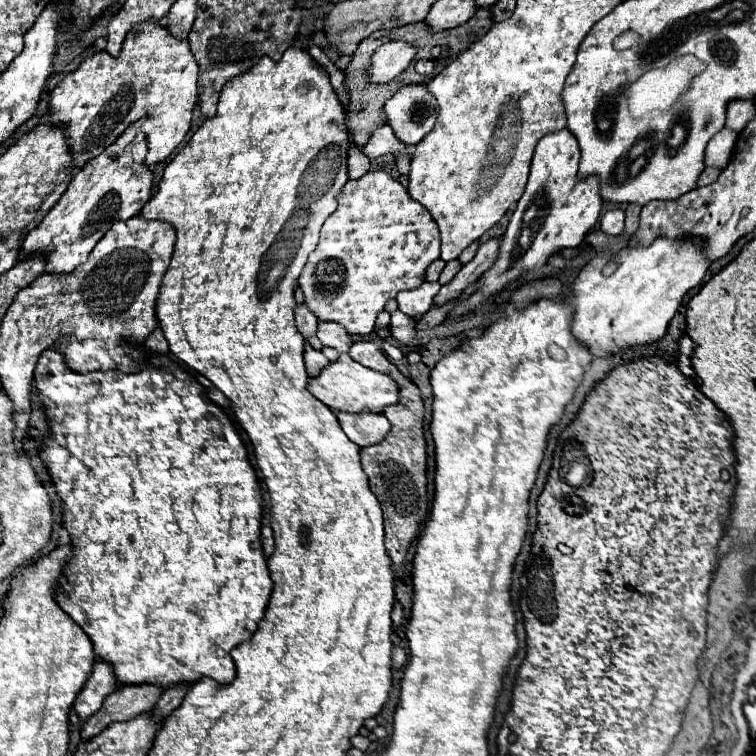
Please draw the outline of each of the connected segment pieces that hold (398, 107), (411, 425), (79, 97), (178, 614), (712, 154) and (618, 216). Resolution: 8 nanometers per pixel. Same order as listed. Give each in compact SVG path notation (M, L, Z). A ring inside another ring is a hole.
M424 84L402 86L386 104L386 124L406 146L416 146L436 122L438 104Z
M358 340L352 344L348 350L348 356L366 368L378 370L386 368L388 376L398 384L400 394L398 402L384 408L384 416L390 420L392 428L386 434L386 438L374 446L362 448L360 458L362 458L362 468L370 478L370 488L376 494L378 502L382 504L384 512L384 544L386 550L392 558L392 568L394 574L404 572L404 560L408 546L412 538L418 532L418 524L428 516L428 498L426 498L426 440L424 440L424 428L422 428L422 416L424 416L424 404L418 386L408 380L382 352L382 348L370 340Z
M148 22L144 28L130 32L118 58L108 52L86 58L78 70L68 74L50 96L52 124L64 128L68 148L72 150L76 170L98 156L134 122L146 120L140 128L148 138L146 166L166 160L190 130L192 110L196 106L198 64L188 42L178 42L166 26Z
M54 350L44 352L44 354L40 356L40 360L38 360L38 366L36 366L36 370L34 370L34 386L36 386L36 390L38 390L40 404L42 404L42 408L44 408L44 412L46 412L46 418L48 418L48 434L44 436L42 444L38 446L38 448L40 448L40 450L38 450L38 456L40 456L40 460L44 462L46 470L48 470L48 474L50 474L50 480L52 480L54 486L56 486L56 494L60 496L60 500L62 500L62 504L64 504L64 506L62 506L62 524L64 524L64 528L68 530L68 534L70 534L70 544L72 544L72 558L68 558L68 564L62 568L62 576L64 576L68 582L62 584L64 588L56 590L54 596L56 596L58 606L60 606L60 608L62 608L62 610L88 634L88 638L90 638L90 642L92 642L92 646L94 646L96 658L100 658L100 660L112 664L114 676L116 676L116 686L118 686L118 688L124 686L124 684L126 684L126 686L128 686L128 684L154 684L154 686L160 686L162 690L166 690L166 688L170 688L170 686L174 686L174 684L196 684L202 676L208 676L208 678L216 680L220 686L226 686L226 684L230 684L230 682L234 680L234 676L236 676L236 668L234 668L234 660L232 660L232 656L230 656L230 650L236 648L238 644L242 644L244 640L248 640L248 638L256 632L258 620L264 616L264 610L266 610L266 606L268 606L270 592L272 592L272 578L270 578L268 568L266 568L266 558L264 558L264 554L262 554L262 544L260 544L260 534L258 534L258 532L260 532L260 518L262 518L262 492L260 492L260 484L258 484L256 472L254 472L254 468L252 468L250 462L248 462L248 454L246 454L244 442L242 442L240 434L236 432L232 420L230 420L216 404L212 404L212 402L204 396L204 388L202 388L188 372L184 372L178 364L170 362L168 356L158 356L158 358L160 358L160 362L162 362L162 368L154 368L154 366L150 366L150 362L146 360L146 362L142 364L142 368L140 368L136 374L122 374L122 372L72 374L72 372L68 372L68 366L64 364L64 358L60 358L60 354L54 352Z
M730 128L720 130L720 134L716 134L710 142L708 142L708 152L706 152L706 160L708 166L716 166L716 168L724 168L730 162L730 156L734 152L738 134Z
M610 210L602 216L600 228L608 236L622 236L624 234L624 212L622 210Z

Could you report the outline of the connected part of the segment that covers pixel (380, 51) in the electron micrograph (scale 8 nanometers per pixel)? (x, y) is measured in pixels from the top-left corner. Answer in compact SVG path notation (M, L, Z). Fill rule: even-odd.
M396 40L376 48L376 52L372 54L370 66L366 70L368 84L378 86L378 84L386 84L388 80L394 80L410 64L412 54L416 52L410 44L396 42Z

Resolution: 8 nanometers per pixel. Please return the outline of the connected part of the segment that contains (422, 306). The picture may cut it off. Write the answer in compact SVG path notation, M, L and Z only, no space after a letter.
M424 282L420 288L416 290L408 290L408 292L400 292L396 296L396 302L398 302L398 308L414 318L414 316L422 316L430 310L432 306L432 298L436 296L436 292L440 290L440 284L438 282Z

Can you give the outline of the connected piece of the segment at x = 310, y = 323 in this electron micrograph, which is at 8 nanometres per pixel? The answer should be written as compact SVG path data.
M304 302L298 304L298 306L294 308L294 314L296 314L296 324L298 324L302 336L304 336L306 340L308 340L310 336L314 336L314 334L316 334L316 322L318 322L318 318L308 310L308 306L306 306Z

